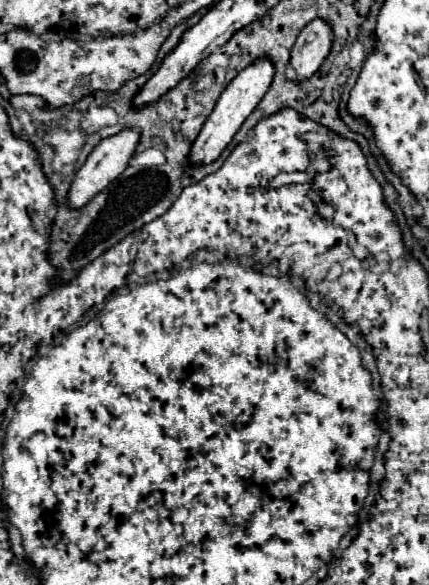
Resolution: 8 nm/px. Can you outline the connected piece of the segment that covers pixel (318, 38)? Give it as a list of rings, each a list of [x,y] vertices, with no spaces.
[[[313,19],[307,23],[293,49],[291,49],[291,65],[297,73],[297,81],[309,79],[325,61],[333,45],[333,29],[325,19]]]

